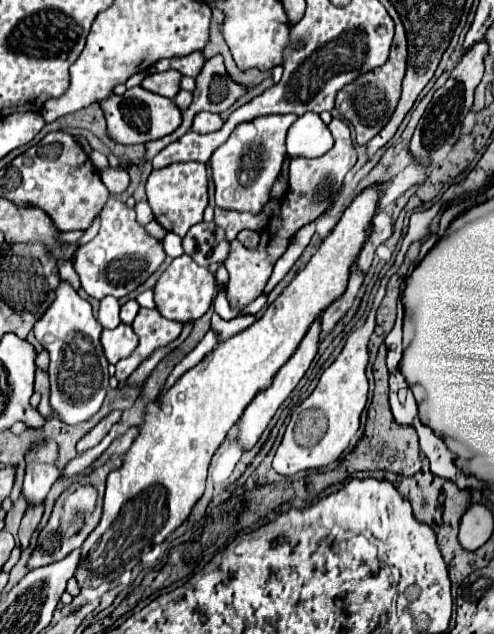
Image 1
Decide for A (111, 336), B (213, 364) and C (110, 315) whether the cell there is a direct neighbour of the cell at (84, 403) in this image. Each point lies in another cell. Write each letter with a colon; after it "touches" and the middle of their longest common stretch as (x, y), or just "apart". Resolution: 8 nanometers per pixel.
A: touches (102, 346)
B: apart
C: touches (100, 322)

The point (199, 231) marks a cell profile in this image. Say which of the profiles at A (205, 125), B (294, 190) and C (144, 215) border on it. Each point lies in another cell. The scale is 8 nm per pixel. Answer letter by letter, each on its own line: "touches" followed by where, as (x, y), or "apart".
A: apart
B: touches (227, 252)
C: apart

